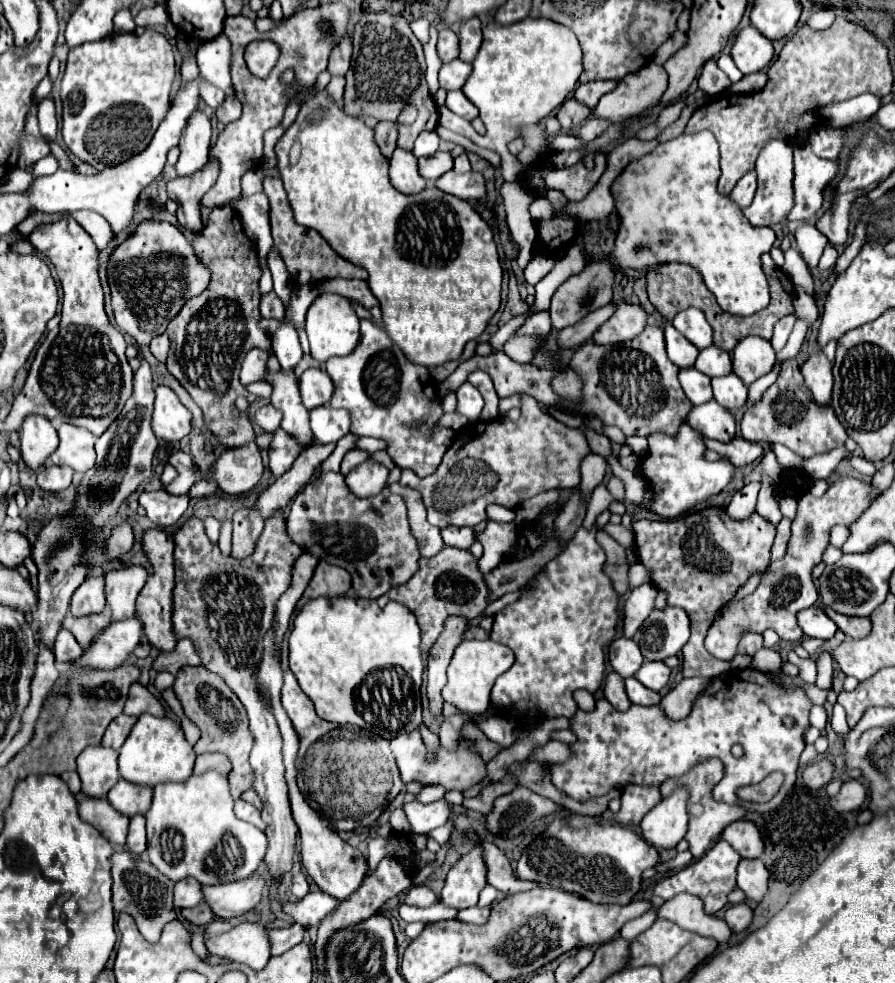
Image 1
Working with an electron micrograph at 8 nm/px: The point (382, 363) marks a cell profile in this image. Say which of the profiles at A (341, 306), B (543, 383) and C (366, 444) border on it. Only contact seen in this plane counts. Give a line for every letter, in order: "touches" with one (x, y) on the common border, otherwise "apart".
A: touches (353, 348)
B: touches (438, 392)
C: touches (376, 437)

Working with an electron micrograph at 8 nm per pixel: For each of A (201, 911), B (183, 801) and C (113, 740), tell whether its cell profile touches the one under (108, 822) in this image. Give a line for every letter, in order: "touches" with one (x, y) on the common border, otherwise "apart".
A: apart
B: apart
C: apart

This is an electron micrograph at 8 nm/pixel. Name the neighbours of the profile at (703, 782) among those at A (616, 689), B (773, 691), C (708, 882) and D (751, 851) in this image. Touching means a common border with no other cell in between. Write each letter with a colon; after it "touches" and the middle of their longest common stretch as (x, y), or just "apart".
A: apart
B: touches (714, 785)
C: touches (707, 850)
D: touches (730, 823)

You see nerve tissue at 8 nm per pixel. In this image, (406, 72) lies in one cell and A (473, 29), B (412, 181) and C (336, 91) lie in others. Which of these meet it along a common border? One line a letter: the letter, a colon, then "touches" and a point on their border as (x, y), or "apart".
A: apart
B: touches (404, 147)
C: touches (343, 91)

